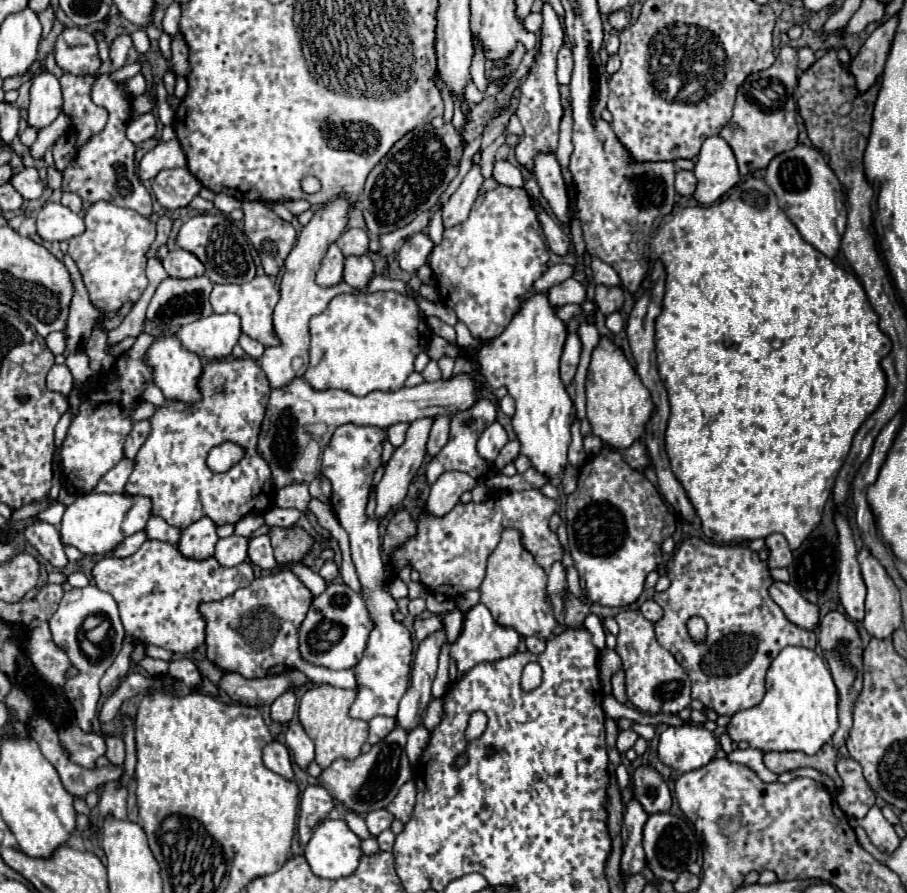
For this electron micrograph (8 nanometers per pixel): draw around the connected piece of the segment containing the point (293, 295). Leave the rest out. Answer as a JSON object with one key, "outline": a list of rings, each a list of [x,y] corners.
{"outline":[[[336,198],[332,202],[328,202],[326,206],[322,206],[314,218],[310,220],[308,226],[304,226],[304,230],[298,236],[296,246],[292,248],[292,252],[286,258],[286,266],[284,266],[284,276],[280,282],[280,300],[274,308],[274,316],[272,316],[272,324],[274,324],[274,336],[278,338],[276,346],[268,346],[260,358],[260,368],[264,370],[270,388],[284,388],[288,386],[294,378],[300,378],[304,374],[304,370],[308,368],[308,342],[310,342],[310,332],[308,332],[308,322],[312,316],[320,314],[326,310],[328,302],[336,296],[336,294],[370,294],[376,290],[396,290],[396,292],[404,292],[406,296],[416,296],[418,298],[418,306],[422,308],[422,312],[426,316],[438,316],[442,322],[454,326],[458,322],[454,310],[442,306],[442,304],[432,304],[428,300],[422,300],[416,292],[410,292],[406,288],[404,280],[390,280],[384,276],[376,276],[368,290],[358,290],[348,286],[345,282],[337,284],[333,287],[324,288],[316,284],[316,272],[320,268],[320,262],[328,250],[328,246],[332,242],[336,242],[340,238],[340,234],[344,232],[348,222],[348,200],[346,198]]]}

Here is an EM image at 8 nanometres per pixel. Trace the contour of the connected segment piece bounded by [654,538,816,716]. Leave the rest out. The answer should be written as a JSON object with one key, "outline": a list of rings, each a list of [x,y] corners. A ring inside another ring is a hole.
{"outline":[[[688,538],[666,562],[666,576],[670,578],[670,588],[654,594],[654,600],[664,610],[664,616],[654,624],[656,640],[674,658],[680,660],[680,666],[692,682],[692,698],[700,700],[704,706],[710,706],[718,716],[732,716],[760,702],[760,698],[764,696],[766,670],[782,648],[816,648],[816,634],[812,630],[792,624],[784,616],[782,608],[768,596],[768,586],[772,584],[768,566],[758,558],[756,552],[746,546],[708,544],[700,538]],[[690,616],[700,616],[706,620],[706,638],[702,642],[696,642],[688,634],[686,620]]]}

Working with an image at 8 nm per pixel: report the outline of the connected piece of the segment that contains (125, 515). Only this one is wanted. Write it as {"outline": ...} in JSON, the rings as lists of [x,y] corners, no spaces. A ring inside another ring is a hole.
{"outline":[[[82,494],[70,504],[64,512],[60,534],[64,544],[76,546],[82,554],[108,554],[112,552],[124,538],[134,532],[146,528],[152,502],[146,496],[132,496],[132,494]]]}

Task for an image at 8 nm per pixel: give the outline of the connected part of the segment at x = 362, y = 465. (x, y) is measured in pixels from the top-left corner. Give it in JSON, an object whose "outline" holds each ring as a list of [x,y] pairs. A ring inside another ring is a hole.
{"outline":[[[344,424],[338,426],[322,454],[322,474],[332,484],[330,506],[340,520],[342,528],[350,536],[350,550],[352,562],[356,566],[360,584],[362,584],[362,598],[368,606],[372,618],[372,632],[366,644],[366,650],[358,664],[354,666],[356,672],[356,700],[350,708],[350,716],[358,720],[372,720],[374,716],[396,716],[398,702],[404,696],[410,684],[410,666],[412,666],[412,638],[410,630],[394,618],[398,610],[396,600],[386,590],[384,582],[384,562],[382,562],[382,544],[378,534],[378,524],[374,518],[366,518],[366,502],[368,502],[368,488],[374,480],[374,472],[382,464],[382,442],[388,440],[384,428],[374,426],[356,426]]]}

